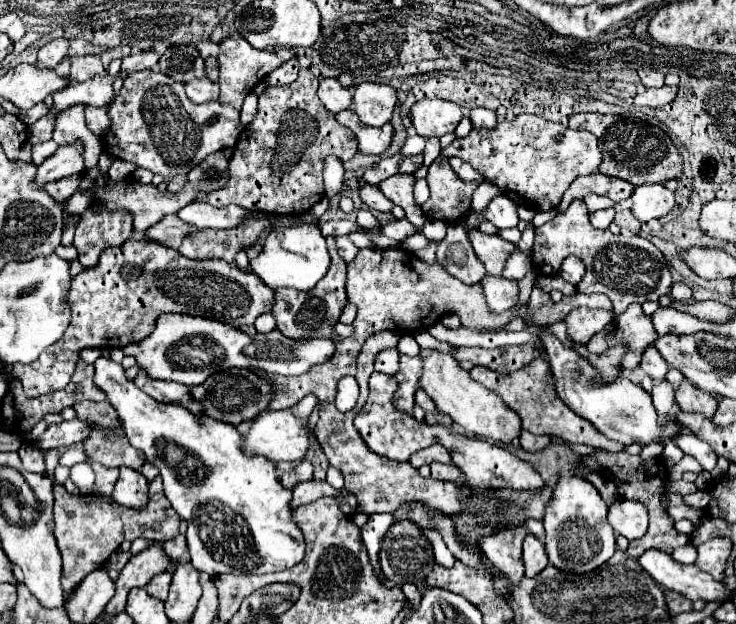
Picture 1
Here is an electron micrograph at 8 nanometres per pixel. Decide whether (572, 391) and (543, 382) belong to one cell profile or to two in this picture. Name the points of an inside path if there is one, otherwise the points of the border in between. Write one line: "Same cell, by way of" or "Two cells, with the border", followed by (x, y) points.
Two cells, with the border (546, 357), (555, 379), (557, 396), (563, 401), (563, 404), (568, 406), (577, 416), (591, 422), (604, 437), (626, 445)

